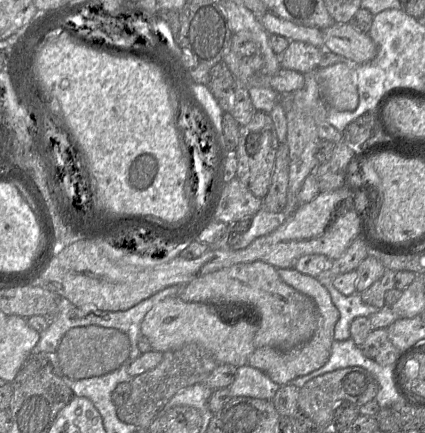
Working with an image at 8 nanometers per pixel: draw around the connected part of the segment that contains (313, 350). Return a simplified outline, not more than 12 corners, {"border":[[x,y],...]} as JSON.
{"border":[[277,271],[312,298],[318,326],[292,349],[258,347],[247,365],[281,387],[327,363],[340,314],[322,280]]}

